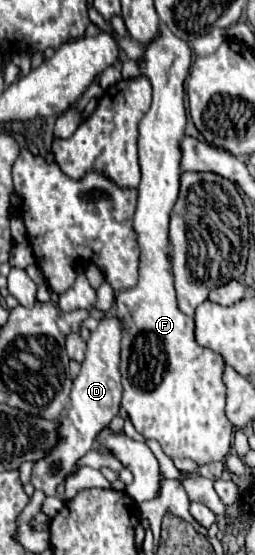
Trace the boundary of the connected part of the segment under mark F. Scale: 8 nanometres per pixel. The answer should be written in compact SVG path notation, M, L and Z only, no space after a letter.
M163 22L159 24L159 36L143 46L143 58L137 60L141 76L151 82L153 102L149 112L139 124L139 162L141 162L141 184L135 212L137 242L141 248L141 270L139 284L127 292L117 294L117 318L121 322L121 382L123 400L121 406L129 414L135 430L143 438L153 438L161 444L169 458L191 458L197 464L225 460L231 450L233 424L225 416L225 360L219 352L201 348L195 342L195 322L177 308L173 274L169 264L169 212L179 192L179 140L185 134L185 106L183 106L183 80L191 66L191 48L185 40L179 40Z

